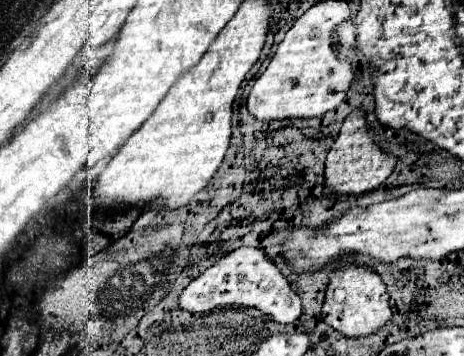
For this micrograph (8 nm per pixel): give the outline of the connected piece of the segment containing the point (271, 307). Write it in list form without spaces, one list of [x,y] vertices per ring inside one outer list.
[[[259,248],[233,250],[217,264],[207,268],[199,278],[191,280],[191,284],[179,294],[179,308],[187,312],[209,312],[213,308],[223,308],[229,304],[257,306],[263,314],[269,314],[273,318],[283,316],[283,312],[299,312],[297,292],[291,290],[287,278]]]

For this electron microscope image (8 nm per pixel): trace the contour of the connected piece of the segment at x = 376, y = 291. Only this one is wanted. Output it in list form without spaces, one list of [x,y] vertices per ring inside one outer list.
[[[345,266],[345,268],[337,268],[329,276],[329,286],[323,302],[323,320],[331,328],[335,328],[347,338],[357,340],[375,334],[391,318],[393,312],[389,306],[389,294],[385,290],[383,280],[373,270],[359,268],[359,266]]]

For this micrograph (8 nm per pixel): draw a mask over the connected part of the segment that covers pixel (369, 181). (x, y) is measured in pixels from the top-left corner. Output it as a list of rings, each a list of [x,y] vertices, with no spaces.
[[[359,106],[345,118],[339,136],[327,154],[325,186],[331,192],[339,192],[339,194],[363,194],[379,188],[385,182],[385,178],[393,172],[395,164],[397,164],[397,156],[393,152],[381,150],[381,146],[377,146],[375,140],[371,138],[367,128],[365,108]]]

